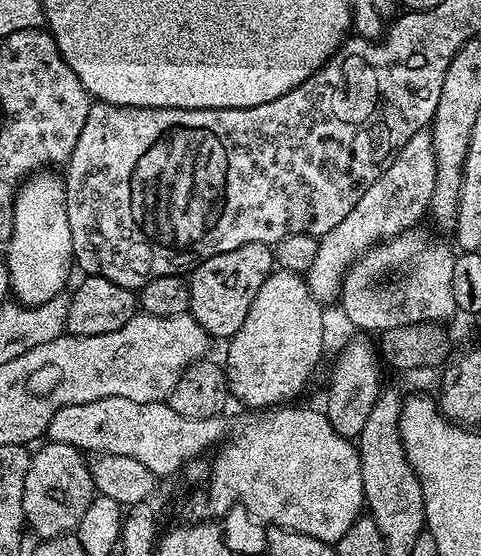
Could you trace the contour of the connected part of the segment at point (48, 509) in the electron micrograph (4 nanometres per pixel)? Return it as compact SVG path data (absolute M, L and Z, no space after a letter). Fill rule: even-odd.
M52 441L46 442L46 447L41 447L32 452L27 469L27 481L23 481L23 513L28 530L38 536L38 540L59 539L62 535L76 532L79 521L83 521L83 513L87 505L91 505L95 494L93 478L89 472L86 456L71 445L63 445Z

